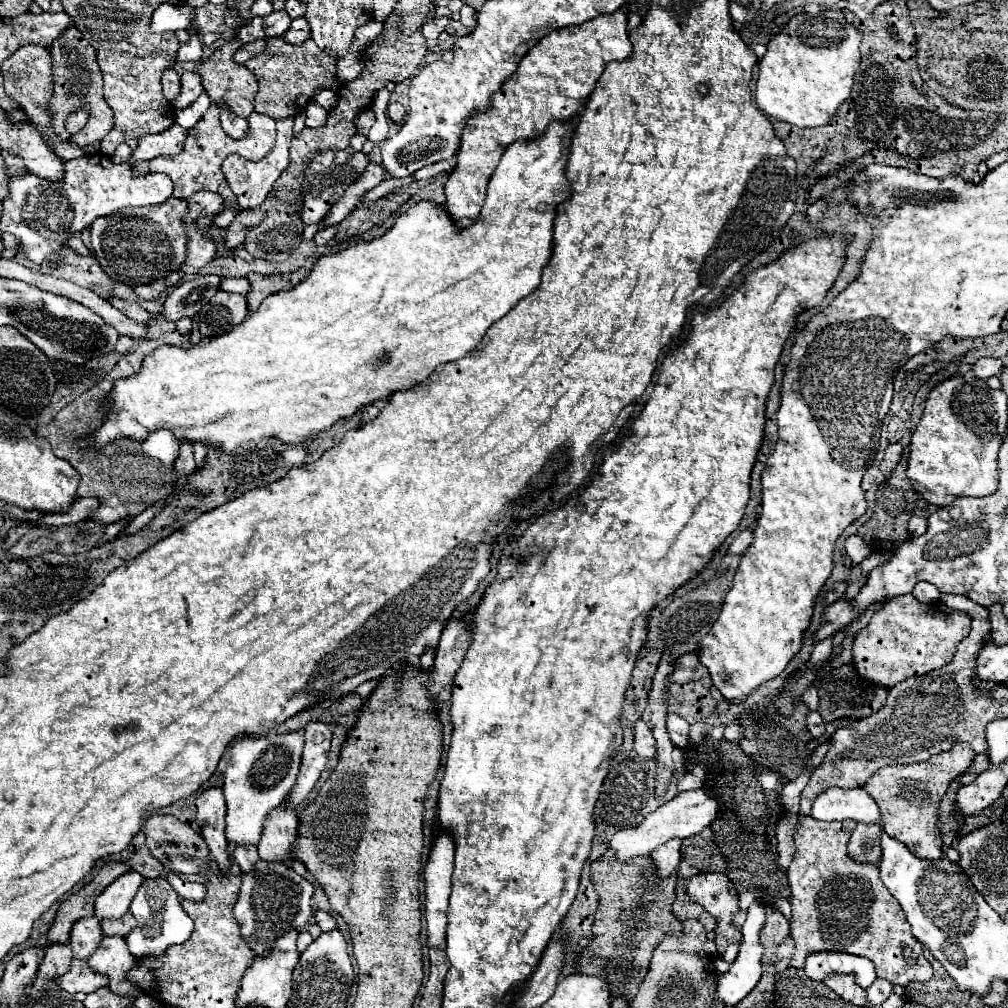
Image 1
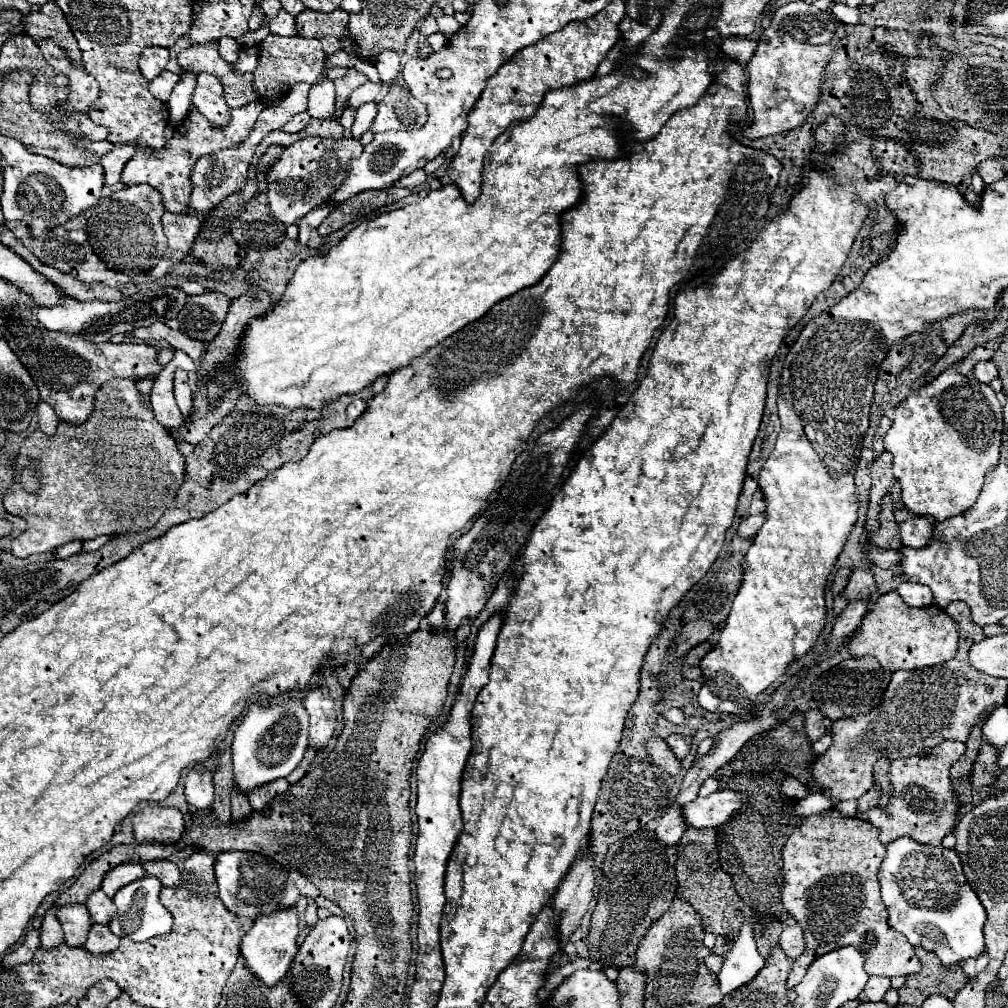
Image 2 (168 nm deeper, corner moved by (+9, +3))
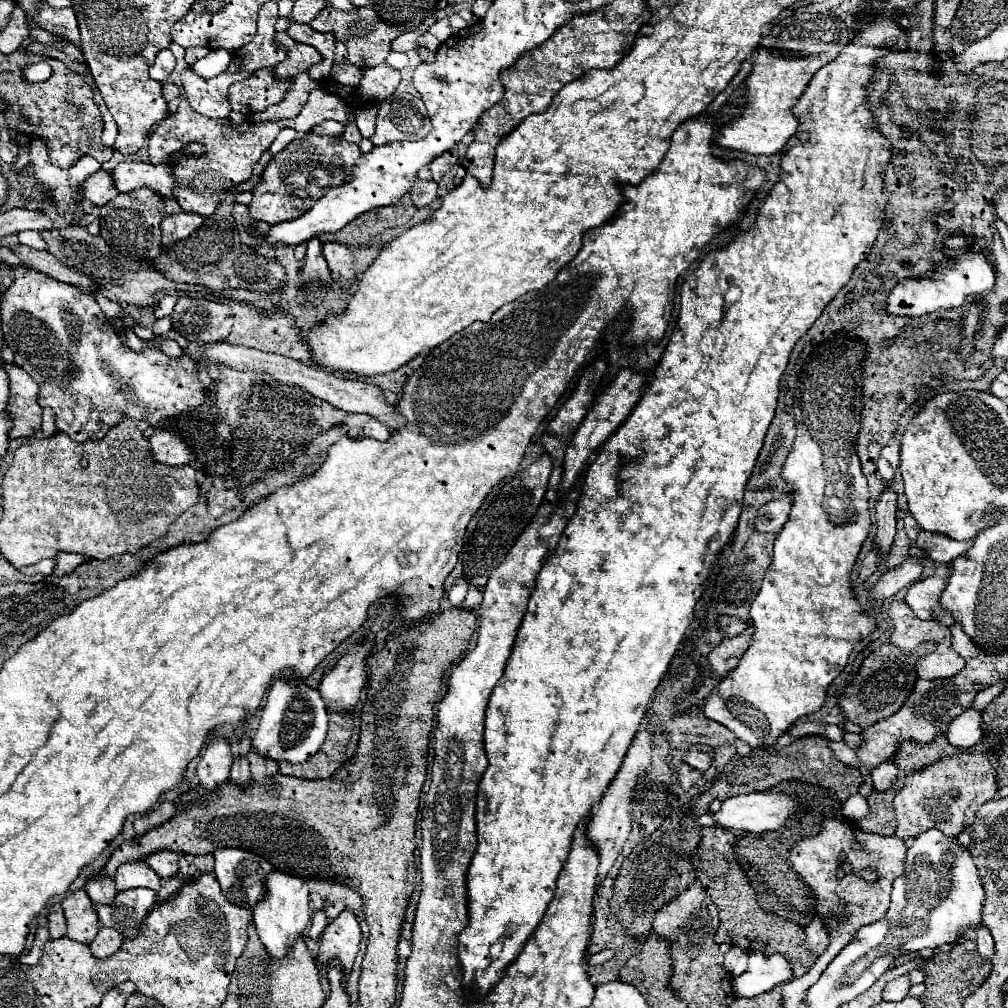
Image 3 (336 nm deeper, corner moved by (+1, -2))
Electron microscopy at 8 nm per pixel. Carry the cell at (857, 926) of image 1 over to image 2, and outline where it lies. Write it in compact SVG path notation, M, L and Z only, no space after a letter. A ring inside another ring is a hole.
M829 809L829 811L823 811L821 815L809 815L789 835L781 855L783 855L783 875L785 875L781 901L783 901L785 909L793 915L793 919L803 927L805 941L807 941L805 953L799 955L791 965L787 989L793 989L805 977L809 965L819 955L825 955L825 953L829 953L837 947L845 947L845 945L857 947L865 939L867 931L873 931L877 935L877 941L879 941L869 951L867 961L865 961L865 971L869 975L895 977L895 975L911 975L911 973L917 973L921 969L921 963L915 955L915 949L907 943L907 939L901 933L893 931L887 925L887 909L881 901L879 881L877 881L879 865L885 859L885 845L879 841L877 827L873 827L871 823L859 821L857 817L843 817L837 809Z

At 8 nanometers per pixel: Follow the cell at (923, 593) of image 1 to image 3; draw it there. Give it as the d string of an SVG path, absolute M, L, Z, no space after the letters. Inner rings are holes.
M925 578L909 586L905 602L921 620L939 620L945 626L953 624L953 618L939 608L939 596L947 584L947 578Z

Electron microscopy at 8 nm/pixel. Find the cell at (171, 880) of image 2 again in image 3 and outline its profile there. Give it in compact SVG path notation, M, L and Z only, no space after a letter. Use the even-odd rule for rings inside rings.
M155 852L153 856L147 856L145 862L161 878L175 878L179 874L179 854L173 854L173 852Z

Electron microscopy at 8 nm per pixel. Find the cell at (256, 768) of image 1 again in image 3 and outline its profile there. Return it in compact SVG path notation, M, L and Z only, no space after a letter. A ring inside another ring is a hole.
M275 680L267 692L267 702L259 728L251 740L251 750L261 758L271 758L275 762L303 764L307 762L323 744L327 734L327 712L317 690L309 686L293 686L285 680Z

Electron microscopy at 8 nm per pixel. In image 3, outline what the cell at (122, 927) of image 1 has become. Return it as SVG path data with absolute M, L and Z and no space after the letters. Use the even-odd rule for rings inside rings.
M95 874L93 878L87 880L85 884L85 892L89 894L89 898L93 900L95 906L113 906L113 900L115 900L115 882L113 878L107 878L107 876L101 876L101 874Z

